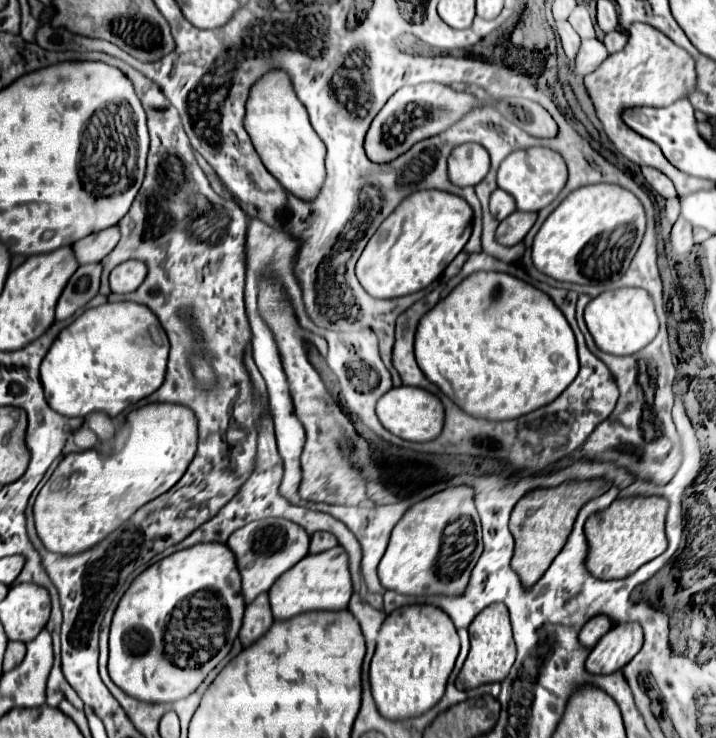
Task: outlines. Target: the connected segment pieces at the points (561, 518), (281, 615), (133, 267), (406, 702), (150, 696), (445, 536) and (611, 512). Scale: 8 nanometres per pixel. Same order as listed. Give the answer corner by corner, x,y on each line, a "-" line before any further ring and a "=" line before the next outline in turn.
604,477
584,479
584,481
570,479
570,483
560,483
558,487
534,489
516,503
516,507
510,515
510,533
516,539
512,567
520,575
524,587
532,587
550,567
554,557
562,551
580,507
584,503
588,503
590,499
606,493
610,487
612,487
612,483
=
342,545
332,547
316,555
306,555
302,563
296,563
274,587
270,587
270,605
274,619
290,619
306,611
340,611
348,607
352,595
352,577
348,569
348,553
=
138,259
126,261
110,273
110,287
114,293
136,291
146,279
146,273
148,273
148,267
144,261
138,261
=
406,605
392,611
380,631
370,663
374,701
386,719
410,719
442,699
448,675
460,651
460,637
450,617
434,605
=
192,545
150,565
132,581
112,619
108,661
112,681
146,703
188,697
230,653
244,607
236,557
228,545
=
466,485
448,487
414,503
396,523
378,577
386,589
404,595
460,595
480,555
482,529
474,507
474,489
=
626,497
616,499
604,511
598,511
586,519
584,533
590,545
588,571
598,579
624,579
634,573
644,563
662,555
668,547
664,535
664,519
668,511
668,501
664,497

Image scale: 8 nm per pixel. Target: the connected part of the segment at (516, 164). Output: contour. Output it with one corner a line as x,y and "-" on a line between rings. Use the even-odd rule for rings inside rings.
528,147
510,153
498,169
498,187
508,191
516,199
520,211
540,211
550,205
558,193
564,189
568,179
568,167
564,157
558,151
548,147

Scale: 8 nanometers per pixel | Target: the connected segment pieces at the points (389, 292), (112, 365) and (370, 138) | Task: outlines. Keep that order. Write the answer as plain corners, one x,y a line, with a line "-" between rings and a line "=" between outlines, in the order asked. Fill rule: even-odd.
426,189
408,195
378,227
356,263
362,287
378,299
394,299
428,287
464,249
472,235
472,207
458,195
=
120,301
86,309
78,319
74,319
66,329
60,331
42,361
40,377
46,401
54,411
66,417
86,417
94,411
102,411
110,417
116,417
128,405
138,403
162,385
169,349
168,337
160,327
158,317
144,305
138,305
134,301
=
422,83
416,87
402,87
388,99
388,103
374,117
364,143
366,155
374,163
394,161
398,155
406,153
414,143
452,127
458,119
462,119
462,115
470,113
476,105
478,99
472,93
454,91
452,87
446,87
442,83

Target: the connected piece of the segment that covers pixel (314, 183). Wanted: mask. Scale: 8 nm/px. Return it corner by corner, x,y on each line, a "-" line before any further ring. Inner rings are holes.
272,69
250,87
244,127
264,167
280,181
280,185
286,191
298,195
300,199
312,199
314,193
318,195
318,187
322,187
322,179
326,177
324,171
326,147
318,139
316,131
310,127
308,113
304,105
298,101
286,71

